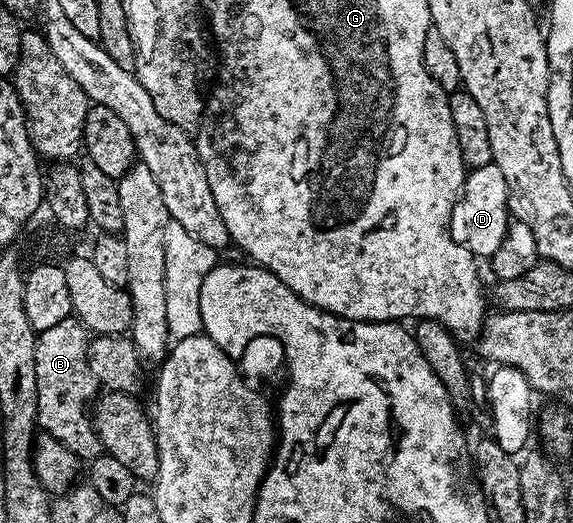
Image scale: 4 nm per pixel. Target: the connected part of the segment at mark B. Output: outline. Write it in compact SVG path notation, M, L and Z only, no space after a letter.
M75 316L62 319L55 327L42 331L36 338L34 363L38 375L39 428L58 439L81 462L91 463L104 452L98 439L96 426L90 416L90 406L98 393L96 377L88 366L88 342L90 334Z

